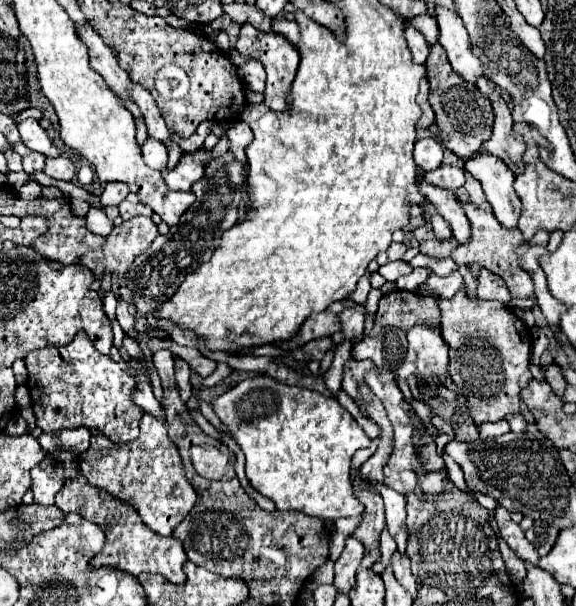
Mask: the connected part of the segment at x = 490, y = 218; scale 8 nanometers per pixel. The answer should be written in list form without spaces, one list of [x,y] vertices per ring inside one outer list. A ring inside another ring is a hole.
[[[470,201],[464,205],[464,211],[466,211],[466,217],[470,219],[470,227],[472,227],[470,241],[466,241],[466,245],[458,245],[454,249],[454,253],[450,253],[450,257],[458,265],[468,265],[468,263],[474,263],[476,261],[482,267],[486,267],[488,271],[500,275],[506,281],[512,297],[522,297],[522,299],[524,297],[532,297],[534,285],[530,281],[530,275],[524,269],[520,269],[518,255],[516,255],[516,249],[522,243],[522,233],[518,229],[512,229],[512,231],[504,229],[490,211],[484,211],[480,207],[474,207]]]

